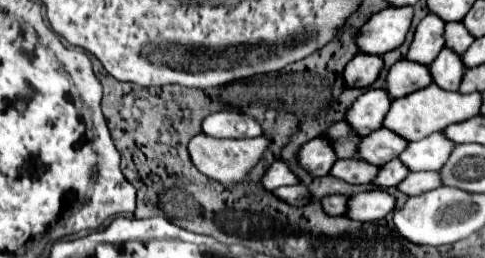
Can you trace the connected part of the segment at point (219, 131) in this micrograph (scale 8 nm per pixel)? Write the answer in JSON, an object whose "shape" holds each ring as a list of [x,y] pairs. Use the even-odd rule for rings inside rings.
{"shape":[[[223,109],[203,119],[201,131],[215,139],[243,139],[243,137],[259,137],[261,127],[249,115],[239,111]]]}

